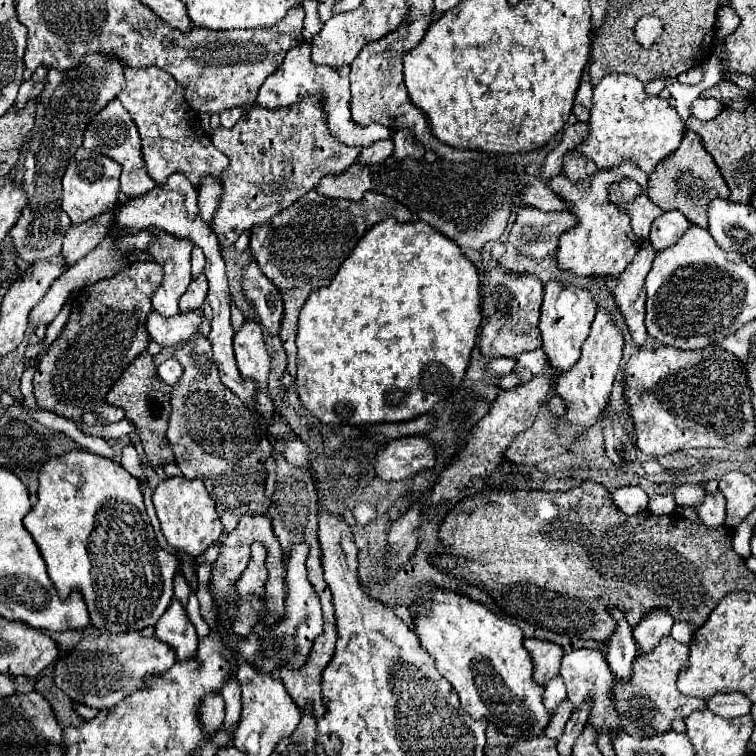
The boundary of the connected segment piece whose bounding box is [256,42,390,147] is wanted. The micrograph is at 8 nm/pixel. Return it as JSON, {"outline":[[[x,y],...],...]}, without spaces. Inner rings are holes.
{"outline":[[[304,42],[302,45],[292,47],[286,54],[282,65],[278,71],[274,71],[264,85],[260,87],[258,99],[256,103],[262,107],[270,107],[274,109],[276,105],[290,105],[296,103],[300,97],[304,95],[314,95],[314,93],[322,93],[324,99],[324,109],[328,115],[328,125],[330,131],[334,133],[334,137],[338,137],[338,141],[346,143],[346,145],[360,145],[360,147],[368,147],[374,141],[380,139],[388,139],[390,137],[390,129],[386,129],[384,125],[372,123],[372,125],[354,125],[354,119],[350,115],[350,81],[346,77],[340,77],[334,69],[330,67],[322,67],[322,65],[314,65],[310,59],[311,46]]]}

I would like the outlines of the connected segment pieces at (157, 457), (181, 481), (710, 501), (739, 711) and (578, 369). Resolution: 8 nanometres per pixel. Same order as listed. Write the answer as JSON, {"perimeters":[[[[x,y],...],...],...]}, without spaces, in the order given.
{"perimeters":[[[[148,351],[140,353],[124,369],[122,377],[112,385],[110,393],[106,395],[106,401],[114,407],[124,409],[126,419],[132,421],[138,427],[140,439],[144,443],[144,451],[146,451],[146,457],[148,457],[148,463],[152,467],[162,467],[162,465],[174,461],[172,447],[166,439],[166,429],[168,429],[168,421],[170,421],[170,395],[172,395],[172,389],[158,377],[156,365],[154,365],[152,355]]],[[[168,477],[156,485],[156,489],[152,491],[152,501],[160,521],[160,531],[166,537],[168,545],[182,549],[192,557],[202,555],[210,545],[220,539],[224,531],[220,517],[214,509],[214,501],[210,499],[200,479],[192,481],[186,477]]],[[[720,491],[706,493],[704,501],[696,507],[696,513],[698,513],[700,521],[706,527],[720,527],[720,525],[724,525],[724,517],[726,517],[724,495]]],[[[740,691],[716,693],[714,697],[708,699],[708,709],[718,717],[726,717],[726,719],[734,719],[750,713],[750,705],[752,705],[750,699],[744,697],[744,693]]],[[[598,307],[598,313],[592,321],[590,335],[588,335],[586,343],[582,345],[582,357],[580,357],[578,365],[574,365],[574,369],[570,369],[566,373],[566,377],[562,375],[556,385],[556,393],[568,405],[566,419],[570,423],[586,425],[586,427],[596,423],[596,419],[608,405],[608,397],[612,393],[612,383],[614,383],[614,377],[616,377],[620,361],[622,361],[622,349],[624,349],[622,331],[614,325],[612,315],[604,307]]]]}

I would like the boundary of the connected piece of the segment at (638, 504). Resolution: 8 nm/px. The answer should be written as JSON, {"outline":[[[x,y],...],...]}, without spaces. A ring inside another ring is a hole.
{"outline":[[[624,485],[610,493],[612,503],[626,515],[635,515],[648,509],[648,496],[639,486]]]}

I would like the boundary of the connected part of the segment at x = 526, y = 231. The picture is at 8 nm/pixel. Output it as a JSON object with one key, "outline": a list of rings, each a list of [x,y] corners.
{"outline":[[[522,207],[516,225],[510,233],[510,243],[526,257],[546,257],[558,249],[558,239],[564,231],[578,225],[578,219],[568,211],[538,211]]]}

